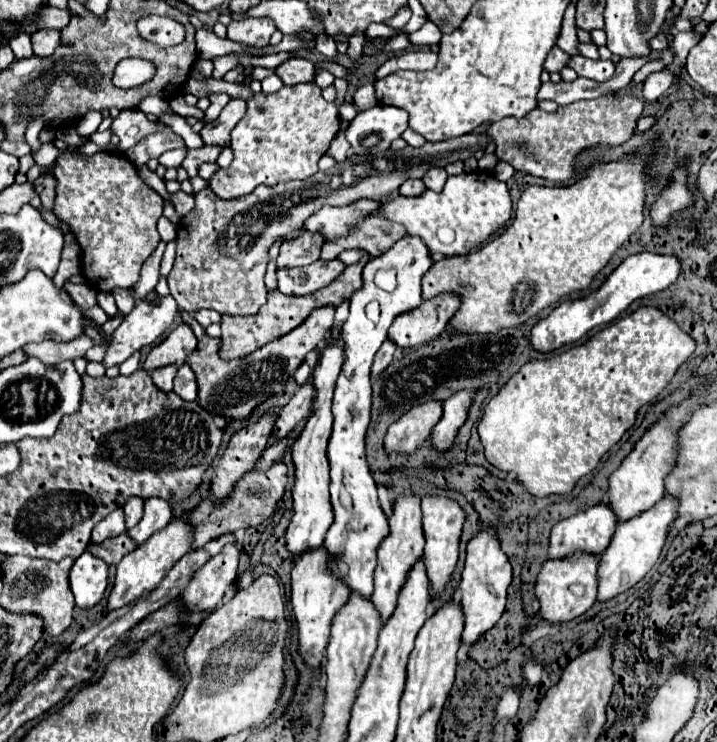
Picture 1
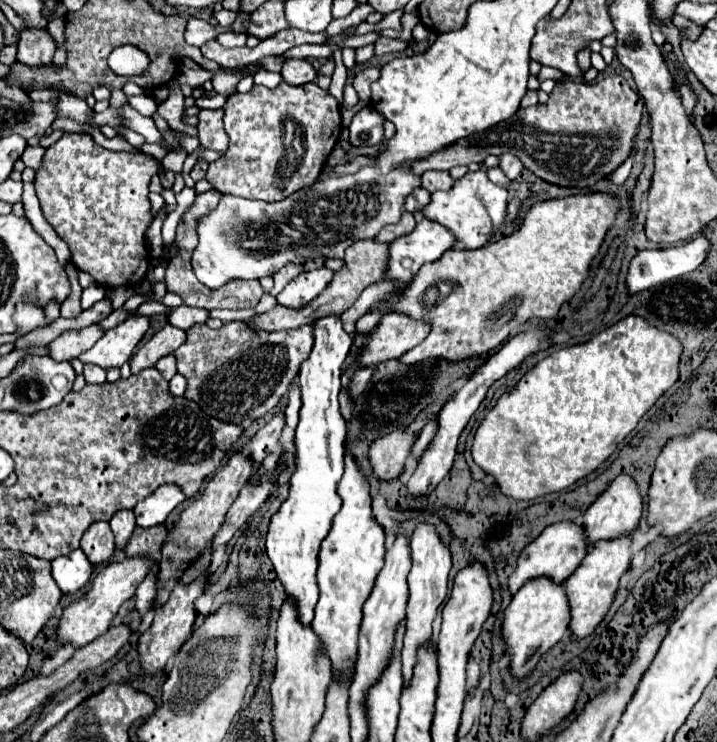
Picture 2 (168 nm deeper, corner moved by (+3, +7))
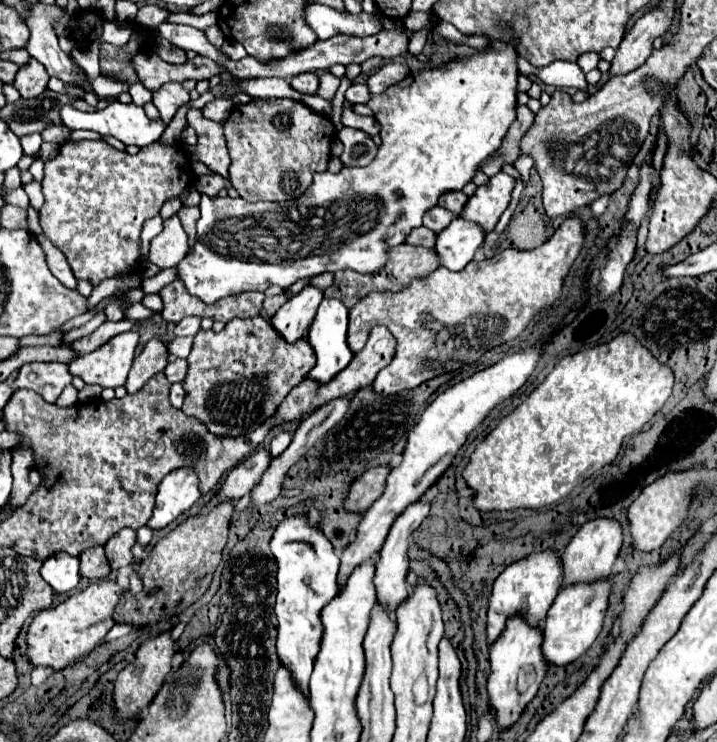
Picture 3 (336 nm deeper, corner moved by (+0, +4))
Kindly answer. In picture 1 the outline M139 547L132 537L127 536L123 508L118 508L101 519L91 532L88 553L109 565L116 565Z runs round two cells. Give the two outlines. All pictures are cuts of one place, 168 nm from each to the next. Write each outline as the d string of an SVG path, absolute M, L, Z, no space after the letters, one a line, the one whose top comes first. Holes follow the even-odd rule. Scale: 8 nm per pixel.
M118 508L109 513L105 519L101 519L91 532L91 542L98 545L107 539L119 537L126 532L123 508Z
M125 532L119 535L119 537L107 539L107 541L101 542L98 545L90 542L86 551L100 558L101 561L105 561L108 566L118 566L118 563L120 563L128 553L135 551L138 547L139 544L136 544L136 541L133 541L132 537L127 536L127 532Z

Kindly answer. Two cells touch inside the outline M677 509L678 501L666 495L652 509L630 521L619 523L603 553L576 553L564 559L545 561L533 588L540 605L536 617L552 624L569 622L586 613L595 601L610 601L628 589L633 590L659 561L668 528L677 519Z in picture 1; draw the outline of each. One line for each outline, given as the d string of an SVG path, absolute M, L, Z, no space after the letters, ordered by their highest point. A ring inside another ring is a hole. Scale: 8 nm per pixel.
M666 495L652 509L638 517L619 523L612 535L608 548L601 553L596 577L598 587L595 601L598 603L610 601L616 595L628 591L655 566L666 543L670 525L677 519L678 501Z
M576 553L564 559L545 561L533 588L536 601L540 605L536 617L554 624L576 620L576 617L586 613L596 599L598 587L596 571L600 556L601 554Z

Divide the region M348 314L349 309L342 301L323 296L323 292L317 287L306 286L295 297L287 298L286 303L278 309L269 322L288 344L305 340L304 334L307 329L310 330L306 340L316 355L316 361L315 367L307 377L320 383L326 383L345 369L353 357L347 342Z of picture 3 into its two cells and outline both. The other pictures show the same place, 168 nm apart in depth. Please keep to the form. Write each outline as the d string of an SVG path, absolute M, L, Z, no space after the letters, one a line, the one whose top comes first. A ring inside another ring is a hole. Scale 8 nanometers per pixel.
M306 286L295 297L287 298L286 303L270 318L270 325L288 344L305 340L304 334L314 320L322 299L320 289Z
M323 296L316 316L309 327L310 331L308 331L306 339L316 355L315 367L307 375L310 379L326 383L327 381L331 381L332 377L340 373L350 363L353 354L347 342L348 314L349 309L344 306L342 301Z

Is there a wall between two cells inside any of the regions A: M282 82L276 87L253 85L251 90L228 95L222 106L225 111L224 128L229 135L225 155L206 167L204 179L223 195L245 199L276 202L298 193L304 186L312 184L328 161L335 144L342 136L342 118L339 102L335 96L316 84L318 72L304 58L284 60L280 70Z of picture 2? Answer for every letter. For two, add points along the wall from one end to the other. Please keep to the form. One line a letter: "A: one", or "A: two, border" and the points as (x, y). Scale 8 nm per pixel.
A: two, border (282, 81), (292, 85), (315, 81)

